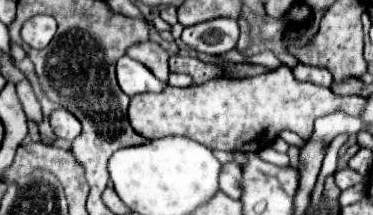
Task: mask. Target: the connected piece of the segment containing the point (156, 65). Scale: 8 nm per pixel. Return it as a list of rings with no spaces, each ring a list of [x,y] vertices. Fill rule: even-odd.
[[[148,41],[148,43],[138,43],[134,47],[128,49],[128,57],[144,63],[158,79],[162,79],[164,83],[168,83],[168,75],[170,75],[170,69],[168,69],[168,53],[154,41]]]

